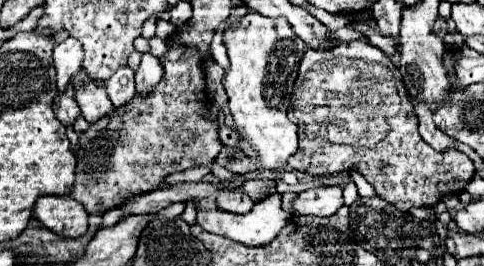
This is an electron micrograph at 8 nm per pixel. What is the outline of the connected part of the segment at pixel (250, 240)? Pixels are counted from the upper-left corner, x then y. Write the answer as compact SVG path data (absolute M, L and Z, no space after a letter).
M275 192L275 194L269 194L265 200L257 202L253 206L253 210L247 212L247 214L231 214L231 212L219 210L219 208L215 208L215 210L201 208L197 212L197 224L201 224L207 232L227 236L227 238L231 238L235 242L241 242L245 246L263 246L263 244L271 242L271 238L275 238L275 234L279 234L279 230L285 226L289 216L291 214L281 208L281 194Z

